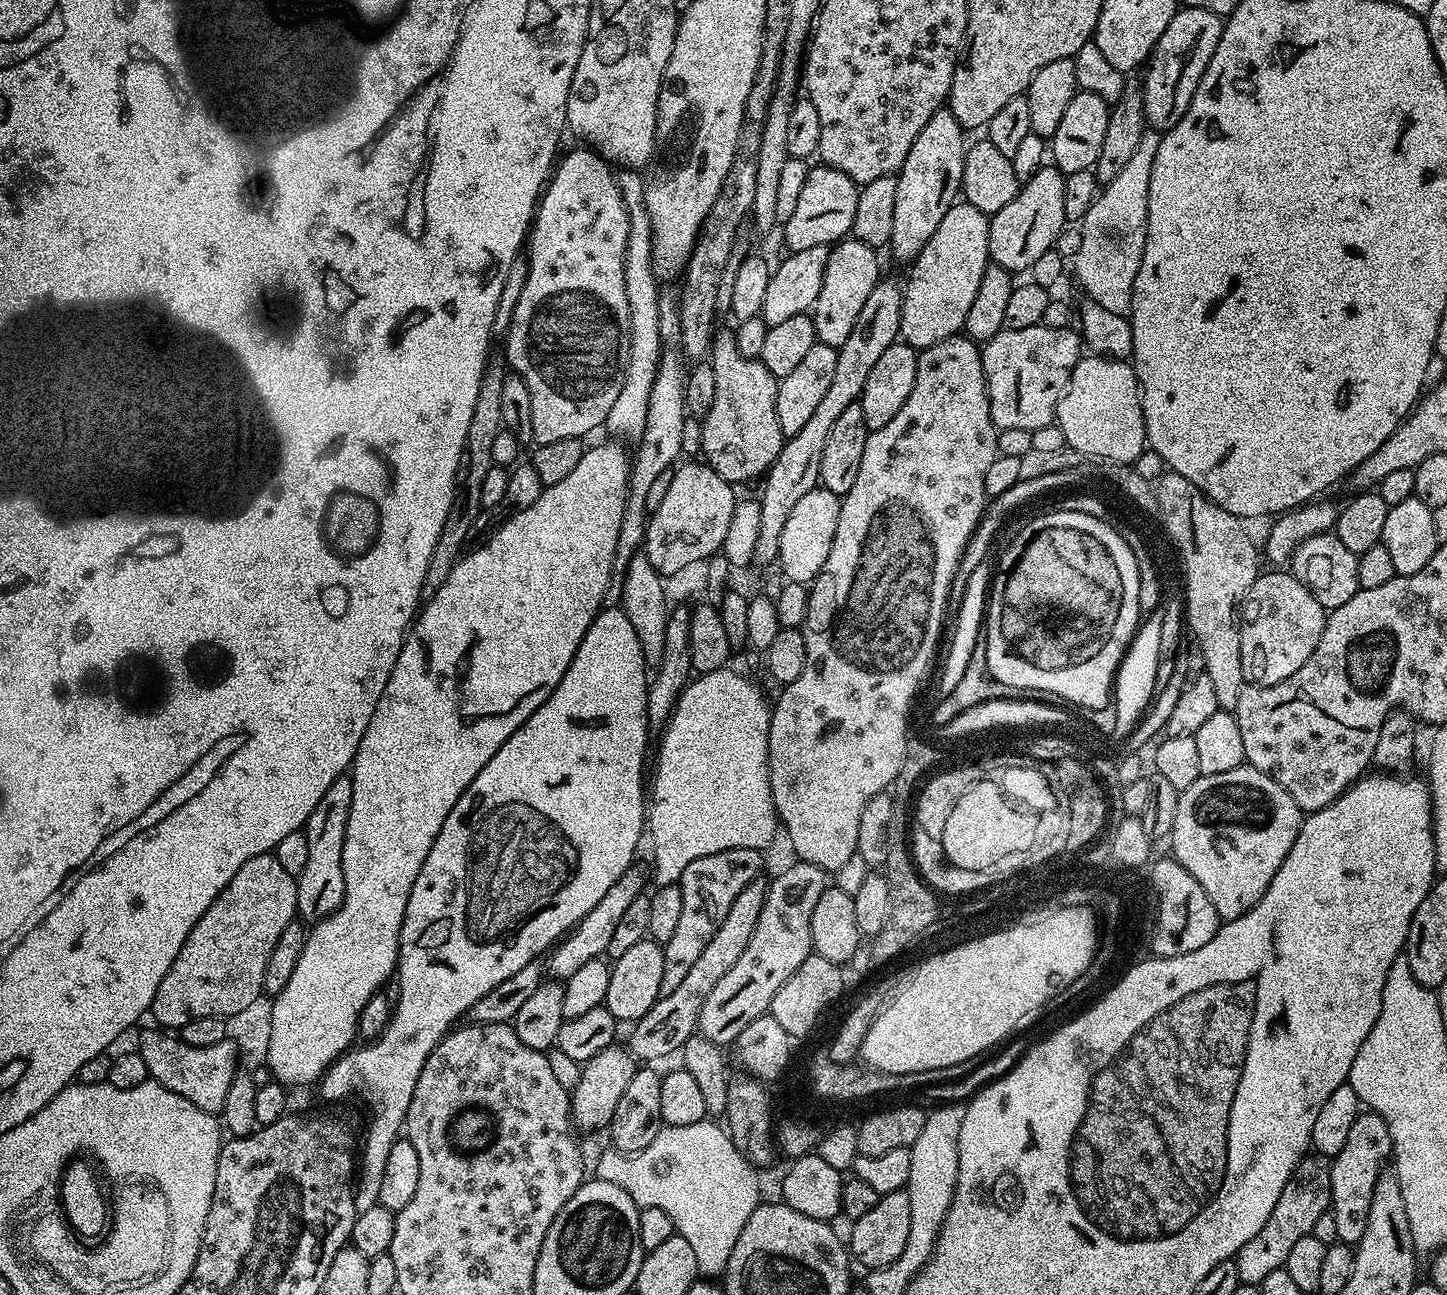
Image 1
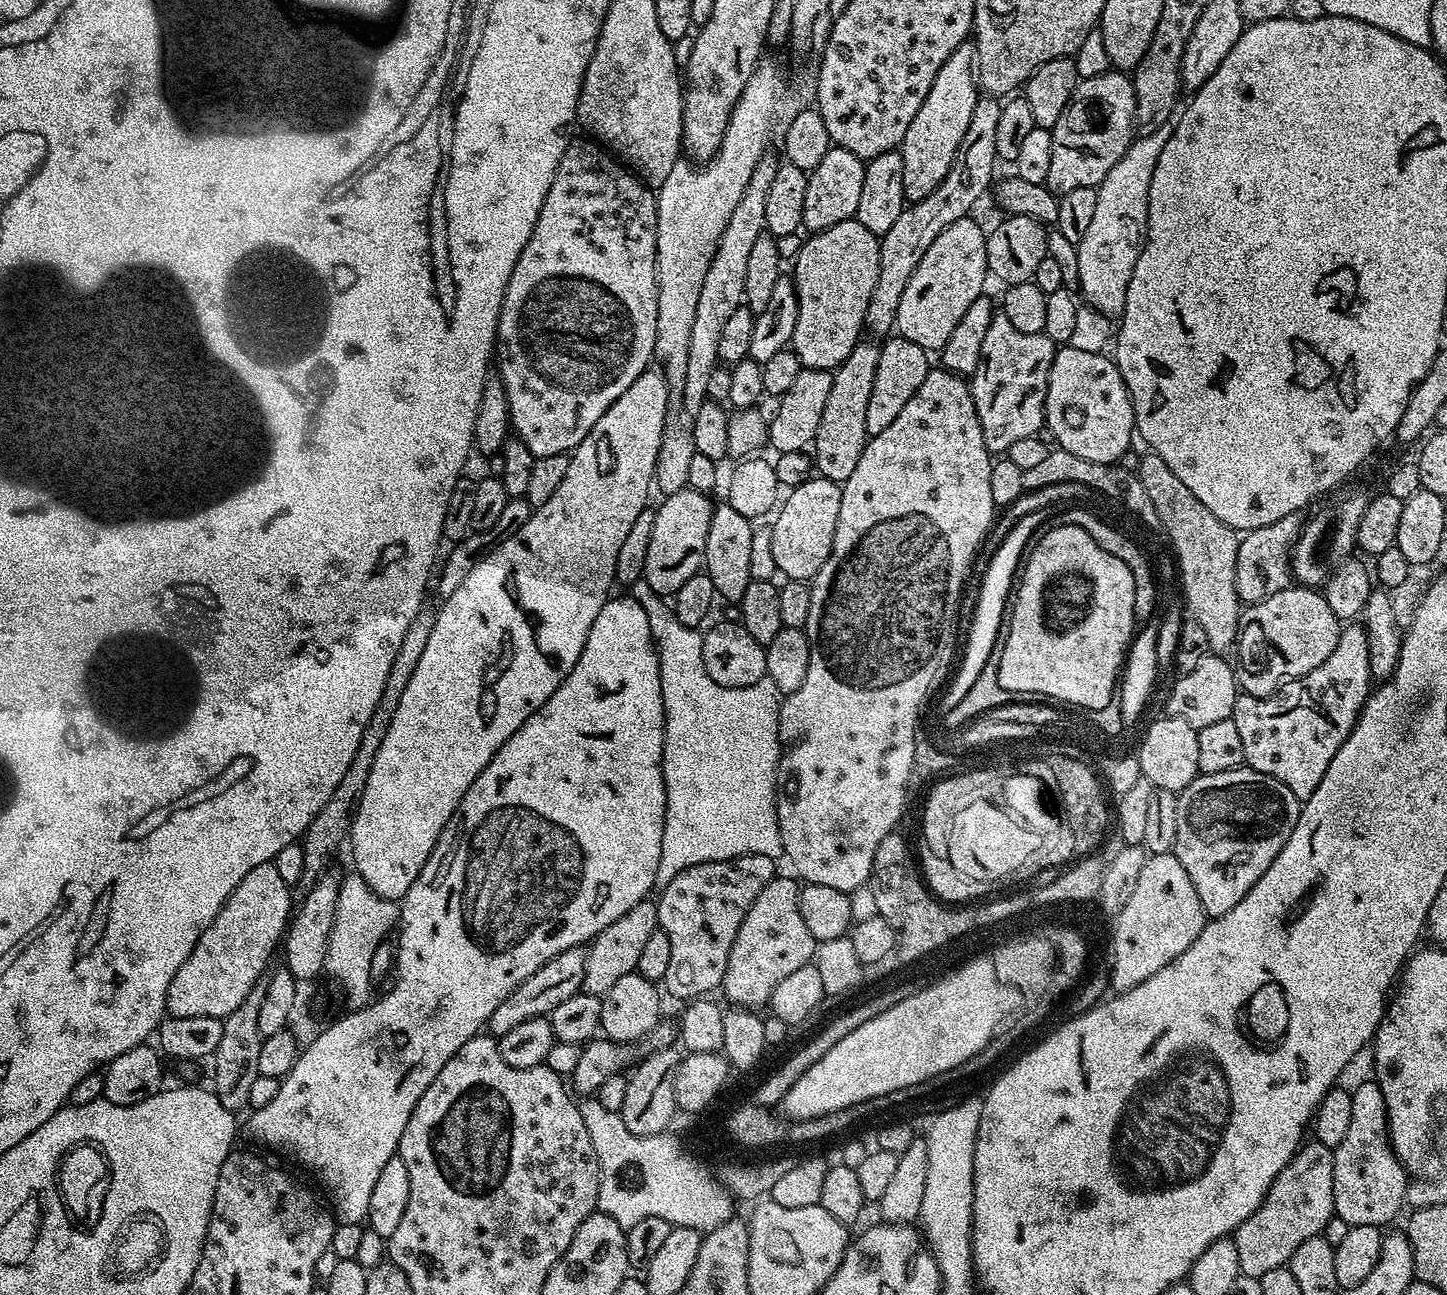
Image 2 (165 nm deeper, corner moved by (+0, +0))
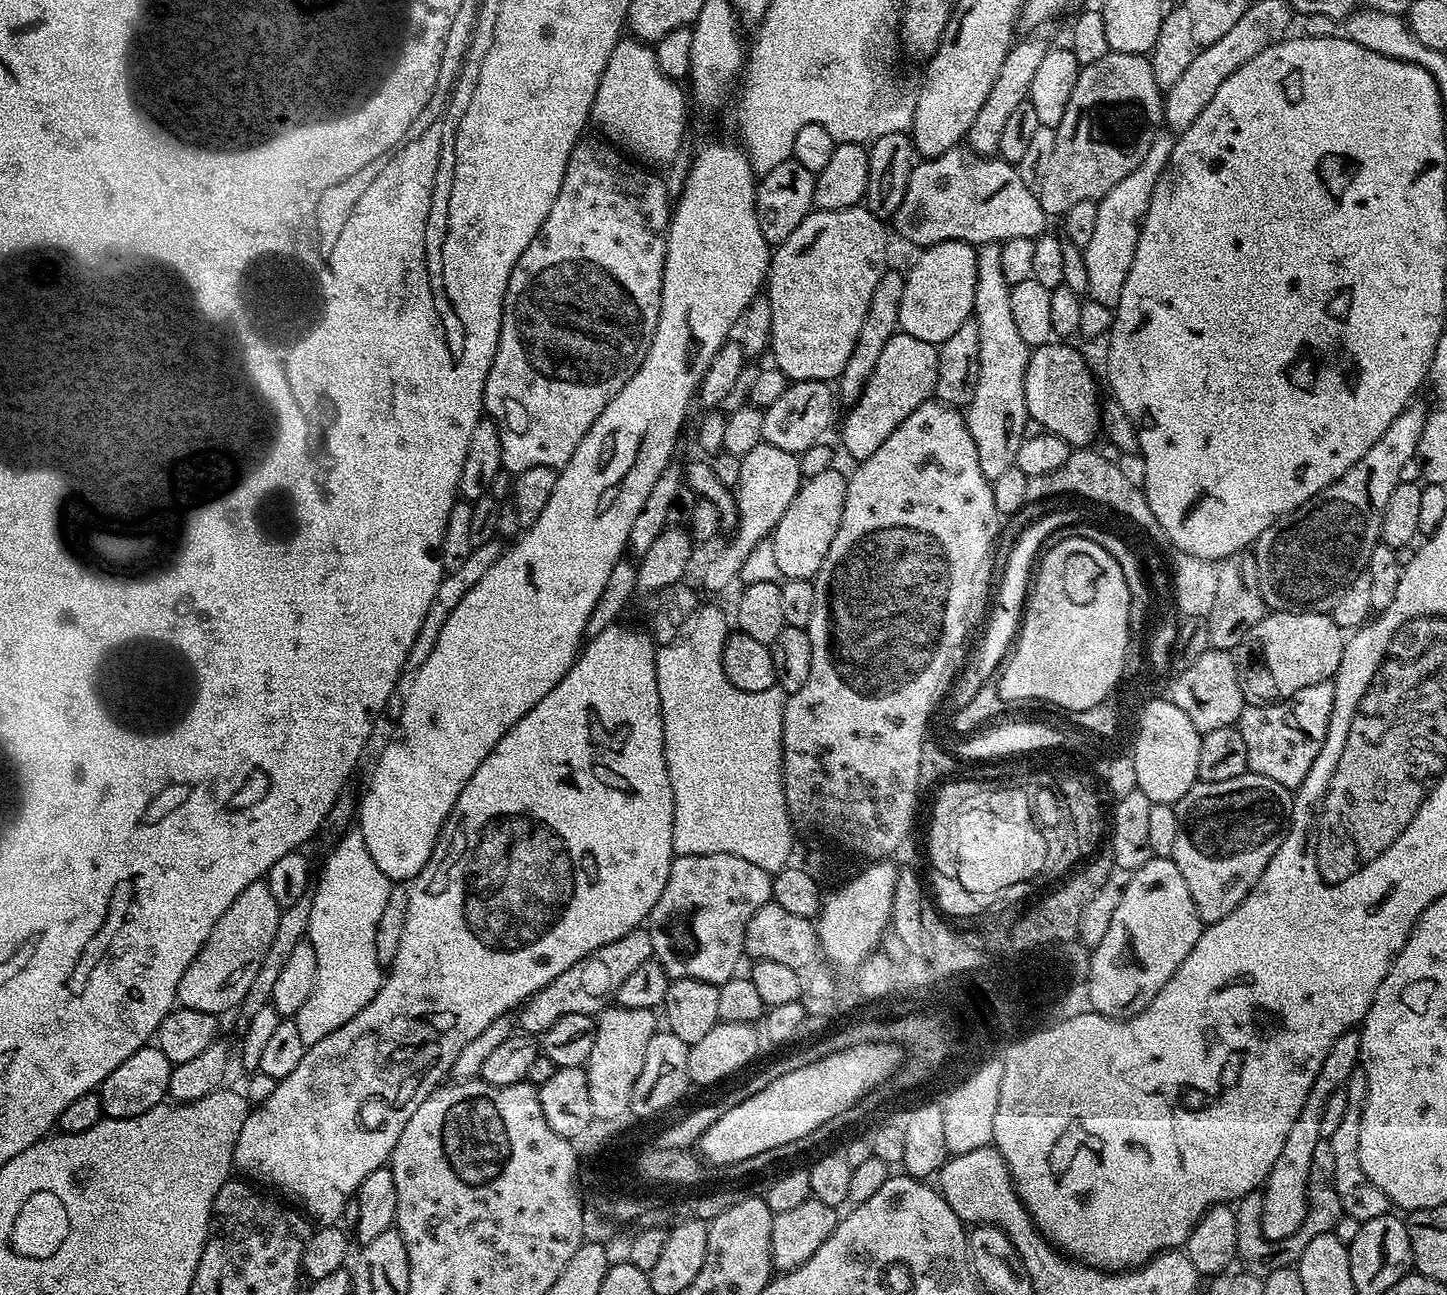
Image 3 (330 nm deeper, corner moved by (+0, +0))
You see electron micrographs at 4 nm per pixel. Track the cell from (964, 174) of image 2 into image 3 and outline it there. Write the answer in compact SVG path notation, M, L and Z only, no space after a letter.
M1028 34L1025 40L1017 39L1012 49L1006 54L1002 67L998 70L998 78L994 78L994 86L990 86L990 95L986 102L982 102L982 110L974 117L966 137L967 147L982 157L995 157L996 147L1002 135L1006 121L1014 109L1028 99L1030 94L1030 82L1034 82L1034 74L1046 58L1050 44L1040 37L1040 34Z

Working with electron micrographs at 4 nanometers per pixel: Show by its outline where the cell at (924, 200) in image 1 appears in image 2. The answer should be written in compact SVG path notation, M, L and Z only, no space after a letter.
M965 42L950 54L950 58L946 58L946 62L942 62L942 70L938 70L938 78L934 78L930 94L926 94L922 106L918 106L918 114L914 114L914 122L910 122L910 130L906 130L906 138L900 143L898 151L902 158L905 201L926 198L939 186L942 178L946 178L954 162L954 154L958 154L958 146L962 146L966 126L970 126L970 114L974 114L977 99L974 48Z

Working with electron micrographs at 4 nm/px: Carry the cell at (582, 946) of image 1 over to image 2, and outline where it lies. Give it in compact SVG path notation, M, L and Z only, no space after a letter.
M583 947L562 950L562 954L554 954L546 966L538 966L530 978L526 978L518 987L501 1002L494 1014L490 1014L486 1028L491 1035L499 1038L510 1034L514 1026L522 1026L522 1022L533 1020L539 1016L551 1017L553 1010L562 1006L566 998L570 998L584 987L584 975L586 974L587 951Z

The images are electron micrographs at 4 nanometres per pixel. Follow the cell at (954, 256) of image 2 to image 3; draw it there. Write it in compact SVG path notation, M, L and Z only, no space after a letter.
M942 241L925 247L921 251L916 265L907 269L904 277L904 289L902 290L902 302L900 303L900 327L899 331L910 334L914 338L922 338L922 342L930 342L934 345L942 345L962 322L966 322L973 315L974 290L978 282L978 258L976 248L966 241Z

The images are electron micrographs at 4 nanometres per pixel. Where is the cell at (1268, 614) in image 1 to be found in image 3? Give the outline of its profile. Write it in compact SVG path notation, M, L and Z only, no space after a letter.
M1269 611L1246 634L1238 649L1236 669L1245 701L1250 704L1274 704L1306 686L1332 680L1342 662L1345 629L1339 628L1326 612Z

